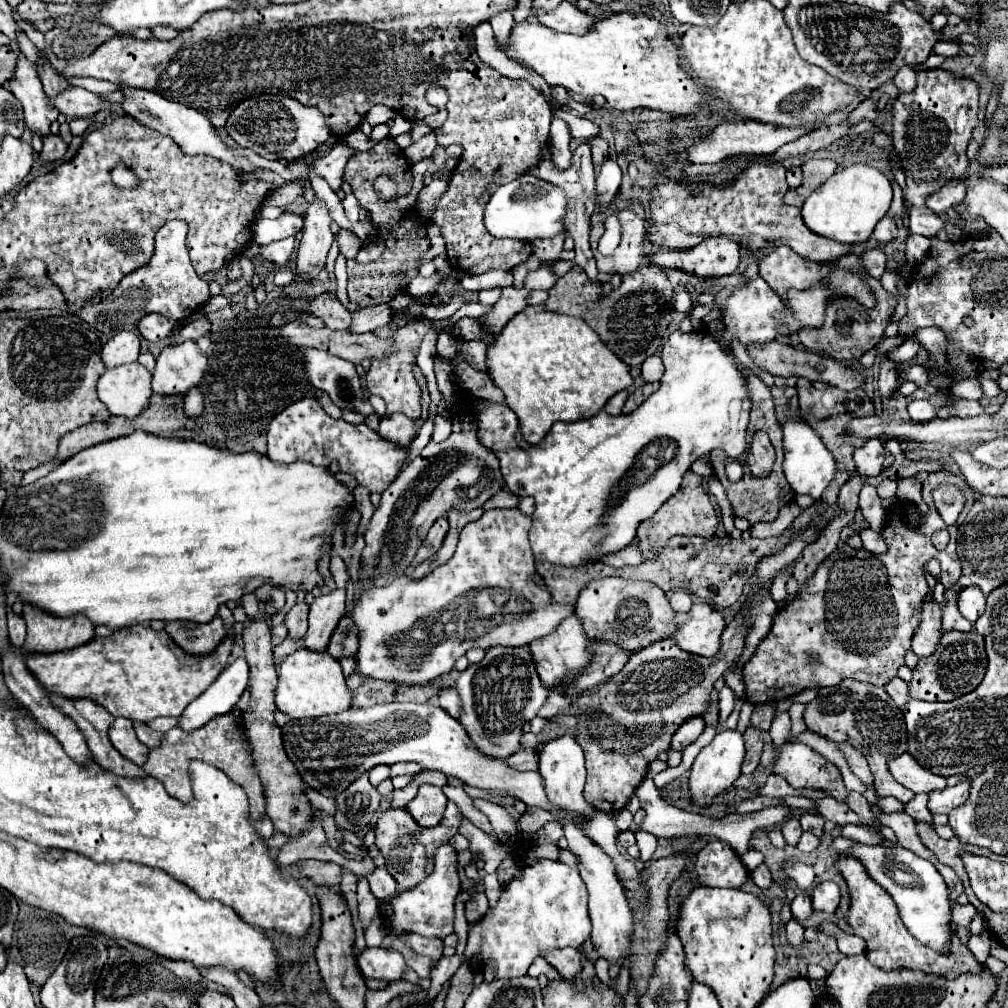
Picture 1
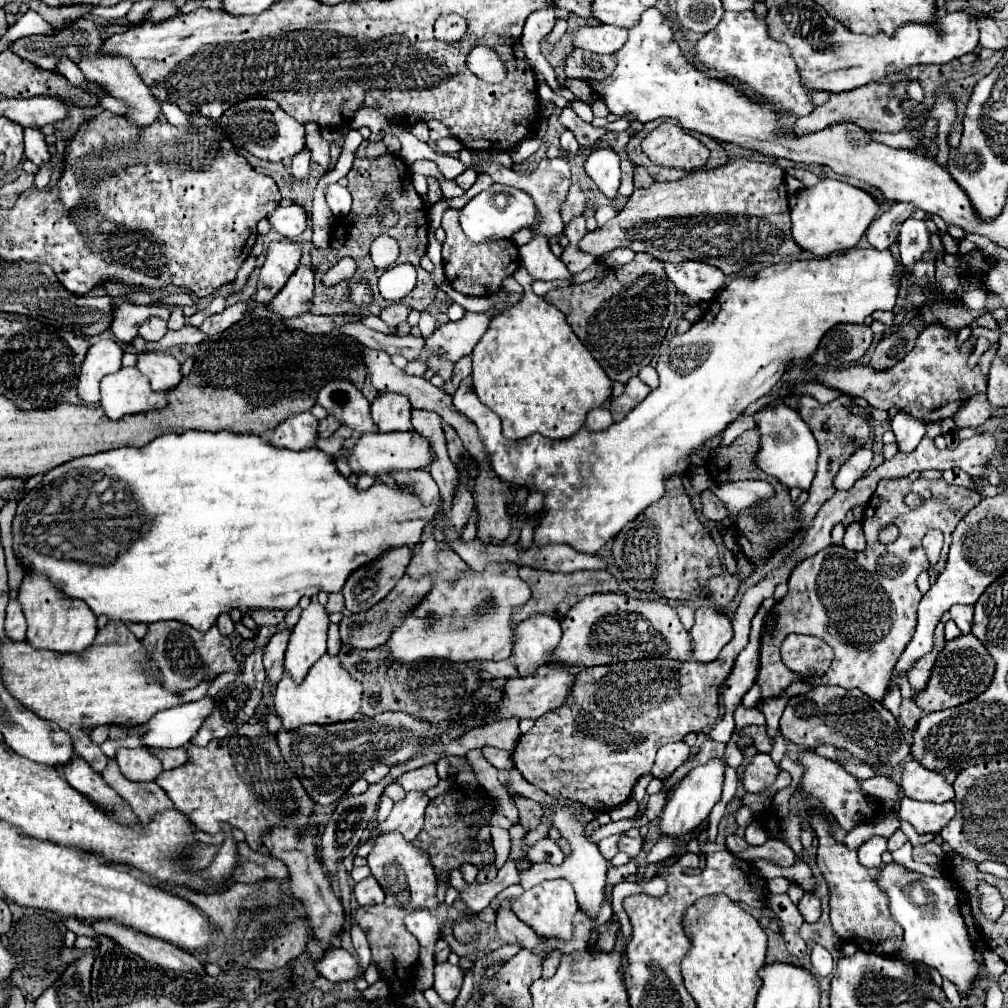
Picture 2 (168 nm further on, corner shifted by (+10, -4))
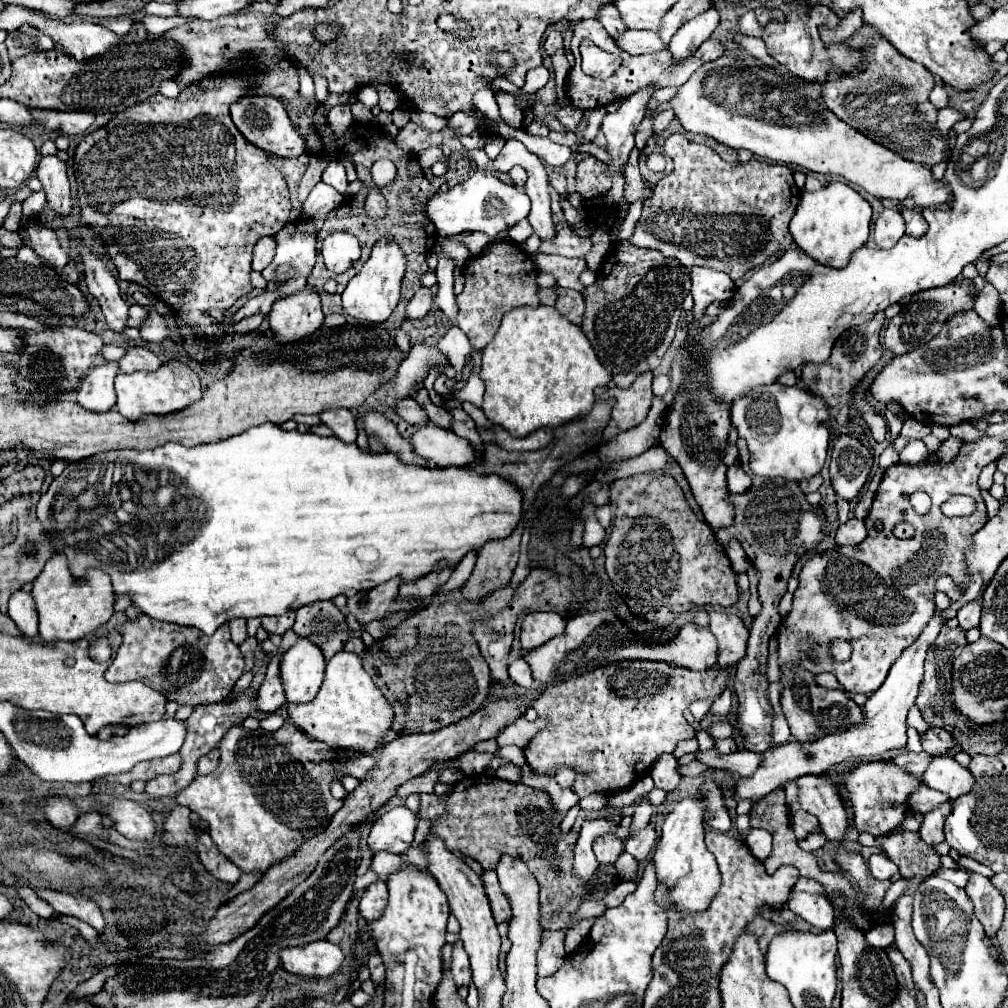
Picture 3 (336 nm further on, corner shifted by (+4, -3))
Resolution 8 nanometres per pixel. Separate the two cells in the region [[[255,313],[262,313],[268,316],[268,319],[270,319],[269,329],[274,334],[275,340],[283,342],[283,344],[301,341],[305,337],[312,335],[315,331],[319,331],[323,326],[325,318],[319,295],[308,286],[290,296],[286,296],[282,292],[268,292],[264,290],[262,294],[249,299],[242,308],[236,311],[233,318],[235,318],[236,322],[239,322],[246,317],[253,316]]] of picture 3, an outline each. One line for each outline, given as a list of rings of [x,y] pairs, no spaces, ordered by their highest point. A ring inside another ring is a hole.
[[[308,286],[296,294],[276,300],[267,316],[270,319],[269,329],[274,334],[275,340],[283,342],[283,344],[301,341],[305,337],[312,335],[315,331],[319,331],[323,326],[325,318],[319,295]]]
[[[262,292],[262,294],[253,297],[253,299],[249,299],[245,305],[238,309],[236,313],[233,315],[236,322],[241,321],[246,317],[253,316],[255,313],[262,313],[267,316],[272,310],[272,306],[276,303],[276,300],[283,299],[287,297],[285,293],[282,292]]]

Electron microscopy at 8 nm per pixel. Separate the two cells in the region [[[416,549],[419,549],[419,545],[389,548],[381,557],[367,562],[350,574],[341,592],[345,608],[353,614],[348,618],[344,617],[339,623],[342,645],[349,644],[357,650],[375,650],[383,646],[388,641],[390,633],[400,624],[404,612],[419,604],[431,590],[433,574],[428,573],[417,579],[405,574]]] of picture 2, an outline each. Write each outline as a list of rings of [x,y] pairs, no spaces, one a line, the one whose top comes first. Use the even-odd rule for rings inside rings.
[[[419,545],[415,546],[397,546],[386,550],[386,553],[381,554],[381,557],[376,558],[374,561],[367,562],[366,565],[354,570],[350,574],[341,592],[345,600],[345,608],[350,610],[353,614],[363,613],[369,610],[380,600],[385,598],[391,590],[393,590],[396,583],[406,573],[406,567],[414,555],[414,551],[419,549]]]
[[[404,573],[404,576],[396,583],[393,590],[378,604],[366,610],[366,612],[352,614],[341,620],[339,632],[342,645],[349,644],[357,650],[375,650],[375,648],[383,646],[388,641],[390,633],[400,624],[404,612],[414,608],[416,604],[421,602],[422,598],[431,590],[433,581],[433,574],[428,573],[415,579]]]

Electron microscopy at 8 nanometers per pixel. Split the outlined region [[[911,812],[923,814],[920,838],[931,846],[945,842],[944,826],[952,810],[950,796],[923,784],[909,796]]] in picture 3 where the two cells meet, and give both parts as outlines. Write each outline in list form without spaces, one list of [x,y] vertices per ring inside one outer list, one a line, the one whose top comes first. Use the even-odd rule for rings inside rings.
[[[926,784],[919,786],[917,790],[909,796],[911,812],[921,814],[933,811],[937,806],[947,802],[951,802],[950,796],[945,796],[941,791],[928,788]]]
[[[947,802],[937,806],[933,811],[923,814],[919,834],[924,842],[931,846],[945,842],[944,826],[950,810],[952,810],[951,802]]]

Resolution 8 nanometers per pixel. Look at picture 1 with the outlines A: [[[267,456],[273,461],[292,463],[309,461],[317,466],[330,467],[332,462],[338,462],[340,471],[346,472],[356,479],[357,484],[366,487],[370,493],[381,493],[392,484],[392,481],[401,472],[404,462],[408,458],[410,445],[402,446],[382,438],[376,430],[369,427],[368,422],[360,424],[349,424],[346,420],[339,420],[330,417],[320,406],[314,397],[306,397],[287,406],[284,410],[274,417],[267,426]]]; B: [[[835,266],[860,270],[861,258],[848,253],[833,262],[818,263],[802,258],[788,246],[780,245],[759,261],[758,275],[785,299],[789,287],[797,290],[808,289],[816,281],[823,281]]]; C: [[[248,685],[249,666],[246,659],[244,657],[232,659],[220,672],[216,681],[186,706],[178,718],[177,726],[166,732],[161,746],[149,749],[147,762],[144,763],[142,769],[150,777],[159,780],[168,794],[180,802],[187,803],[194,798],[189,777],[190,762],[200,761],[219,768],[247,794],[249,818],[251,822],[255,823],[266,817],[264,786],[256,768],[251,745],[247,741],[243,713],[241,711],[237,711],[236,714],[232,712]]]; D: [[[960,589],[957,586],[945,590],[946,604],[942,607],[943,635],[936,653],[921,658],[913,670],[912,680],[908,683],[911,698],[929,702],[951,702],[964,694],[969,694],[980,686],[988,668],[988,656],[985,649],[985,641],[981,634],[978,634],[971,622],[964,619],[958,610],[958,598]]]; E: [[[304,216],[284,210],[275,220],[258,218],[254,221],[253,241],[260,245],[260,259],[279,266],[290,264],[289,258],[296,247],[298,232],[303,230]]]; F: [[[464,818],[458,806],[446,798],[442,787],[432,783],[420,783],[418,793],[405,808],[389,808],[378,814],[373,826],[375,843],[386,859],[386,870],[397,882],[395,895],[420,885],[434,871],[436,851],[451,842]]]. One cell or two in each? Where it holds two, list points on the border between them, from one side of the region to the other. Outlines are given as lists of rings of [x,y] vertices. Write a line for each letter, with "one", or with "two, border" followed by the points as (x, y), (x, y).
A: one
B: one
C: two, border (231, 711), (214, 717), (191, 732), (185, 732), (177, 724)
D: two, border (973, 627), (969, 631), (943, 631)
E: two, border (294, 236), (289, 235), (283, 239), (277, 239), (260, 245)
F: two, border (448, 800), (442, 817), (436, 825), (431, 827), (420, 825), (405, 811), (405, 808)

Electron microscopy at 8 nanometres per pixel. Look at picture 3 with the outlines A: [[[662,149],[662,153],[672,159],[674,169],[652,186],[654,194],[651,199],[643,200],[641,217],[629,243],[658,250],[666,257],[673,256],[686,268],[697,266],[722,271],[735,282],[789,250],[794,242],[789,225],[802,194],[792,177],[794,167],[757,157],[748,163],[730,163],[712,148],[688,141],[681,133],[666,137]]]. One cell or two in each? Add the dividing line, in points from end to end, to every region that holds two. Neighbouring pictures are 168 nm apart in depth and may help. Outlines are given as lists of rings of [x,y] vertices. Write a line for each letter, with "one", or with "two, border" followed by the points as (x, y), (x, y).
A: one

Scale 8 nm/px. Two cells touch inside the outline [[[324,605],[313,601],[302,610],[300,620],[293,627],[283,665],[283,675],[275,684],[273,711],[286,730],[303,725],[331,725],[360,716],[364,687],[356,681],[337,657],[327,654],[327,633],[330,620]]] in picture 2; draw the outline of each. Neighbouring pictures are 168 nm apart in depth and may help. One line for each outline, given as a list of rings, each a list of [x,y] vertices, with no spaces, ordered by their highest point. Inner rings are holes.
[[[313,601],[302,610],[293,627],[285,653],[283,669],[293,681],[305,679],[308,669],[327,654],[327,633],[330,620],[324,605]]]
[[[325,654],[312,665],[301,682],[293,681],[287,671],[275,684],[273,711],[282,721],[286,730],[298,729],[303,725],[331,725],[331,723],[350,721],[360,716],[361,698],[364,687],[356,681],[337,657]]]

